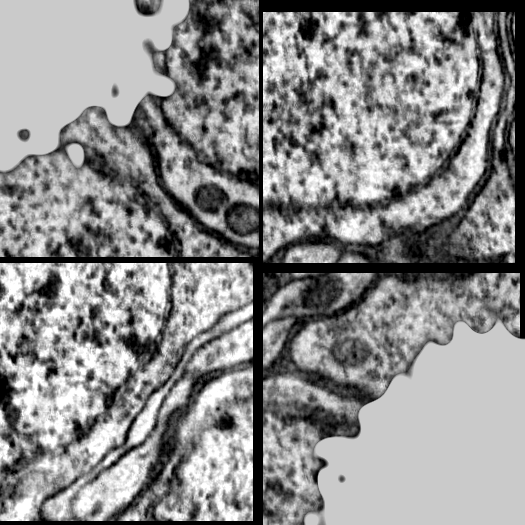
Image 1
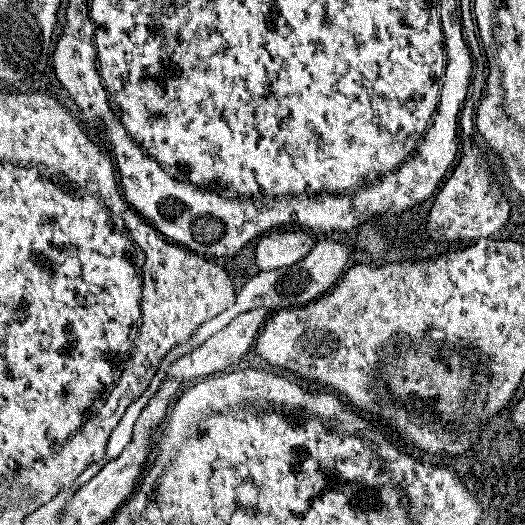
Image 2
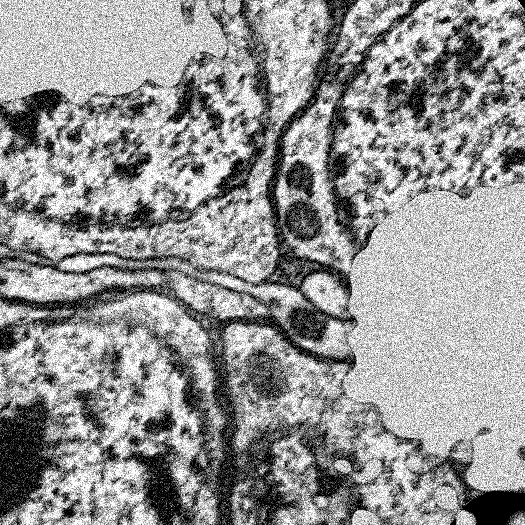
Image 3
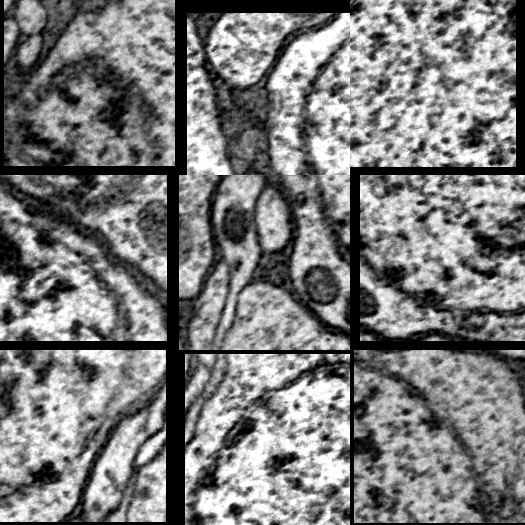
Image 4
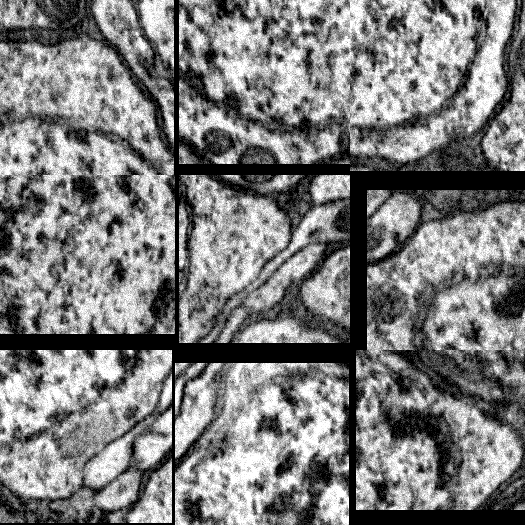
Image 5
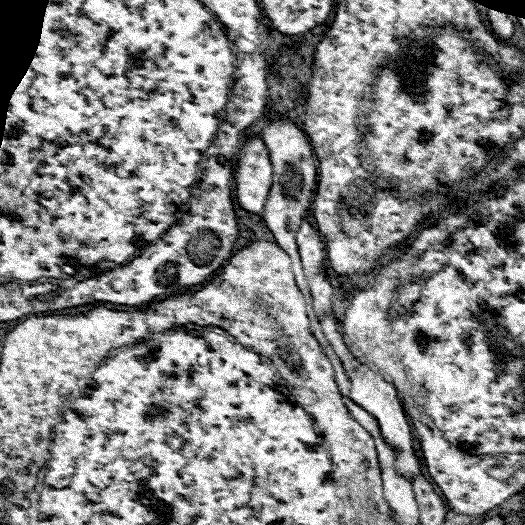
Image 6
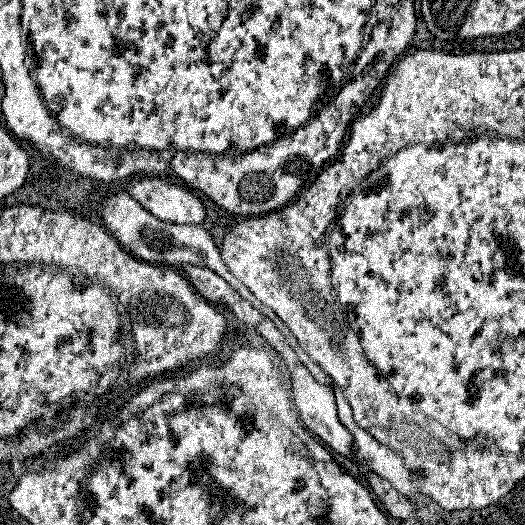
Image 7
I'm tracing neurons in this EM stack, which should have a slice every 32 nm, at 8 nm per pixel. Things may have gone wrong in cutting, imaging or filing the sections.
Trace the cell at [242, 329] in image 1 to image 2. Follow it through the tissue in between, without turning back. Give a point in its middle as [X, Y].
[222, 350]

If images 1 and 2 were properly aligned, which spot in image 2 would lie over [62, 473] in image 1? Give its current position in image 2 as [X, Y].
[40, 489]

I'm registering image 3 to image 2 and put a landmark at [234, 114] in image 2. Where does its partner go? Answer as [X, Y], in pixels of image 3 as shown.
[412, 180]

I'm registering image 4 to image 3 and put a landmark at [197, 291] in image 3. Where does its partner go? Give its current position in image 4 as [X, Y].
[204, 337]

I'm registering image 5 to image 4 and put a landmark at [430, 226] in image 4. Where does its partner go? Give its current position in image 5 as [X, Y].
[258, 49]

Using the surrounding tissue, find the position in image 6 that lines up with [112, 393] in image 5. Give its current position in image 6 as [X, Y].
[339, 472]

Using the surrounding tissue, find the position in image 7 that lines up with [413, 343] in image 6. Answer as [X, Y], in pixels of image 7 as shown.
[255, 419]

